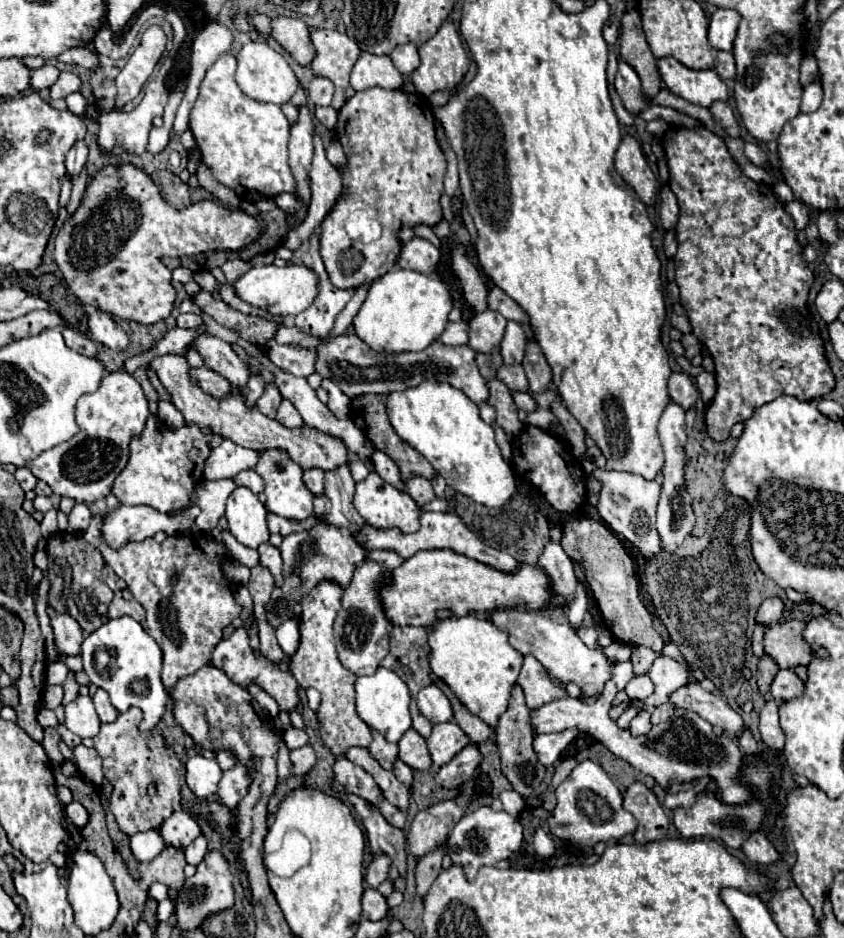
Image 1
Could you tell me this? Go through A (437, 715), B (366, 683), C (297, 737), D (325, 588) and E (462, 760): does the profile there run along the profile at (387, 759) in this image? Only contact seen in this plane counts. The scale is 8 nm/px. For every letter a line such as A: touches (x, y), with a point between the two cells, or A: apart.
A: apart
B: touches (384, 736)
C: apart
D: touches (371, 740)
E: apart

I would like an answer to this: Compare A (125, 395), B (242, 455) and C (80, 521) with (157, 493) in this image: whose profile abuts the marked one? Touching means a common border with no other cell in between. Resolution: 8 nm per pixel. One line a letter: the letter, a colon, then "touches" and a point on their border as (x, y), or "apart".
A: touches (129, 453)
B: touches (204, 465)
C: apart

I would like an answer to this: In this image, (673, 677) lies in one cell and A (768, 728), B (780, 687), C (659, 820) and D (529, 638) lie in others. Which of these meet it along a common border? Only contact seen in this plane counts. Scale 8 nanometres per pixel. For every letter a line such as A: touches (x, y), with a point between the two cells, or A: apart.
A: apart
B: apart
C: apart
D: apart

